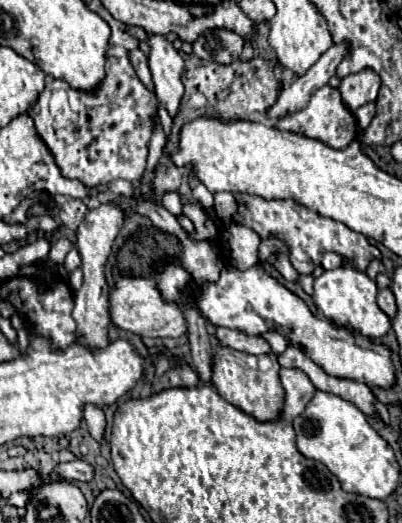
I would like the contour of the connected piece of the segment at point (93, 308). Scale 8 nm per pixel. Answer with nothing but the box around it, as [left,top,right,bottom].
[73,202,125,348]

